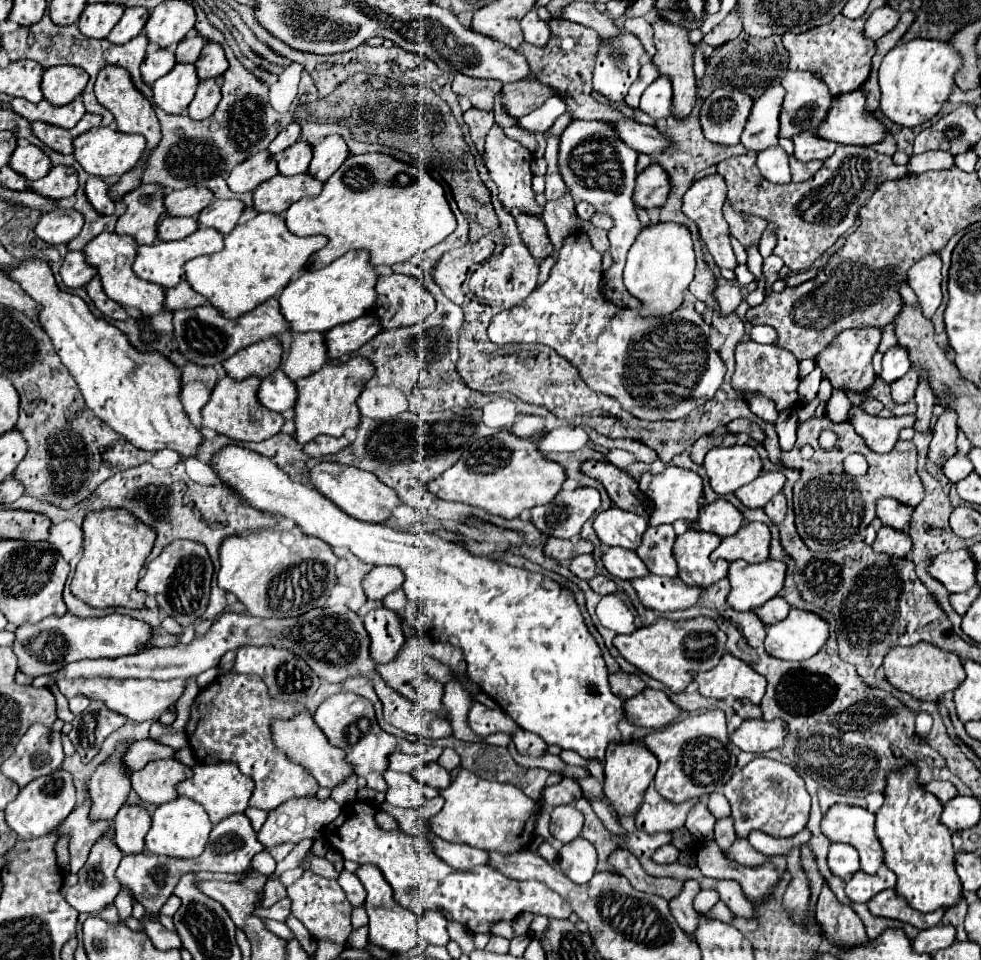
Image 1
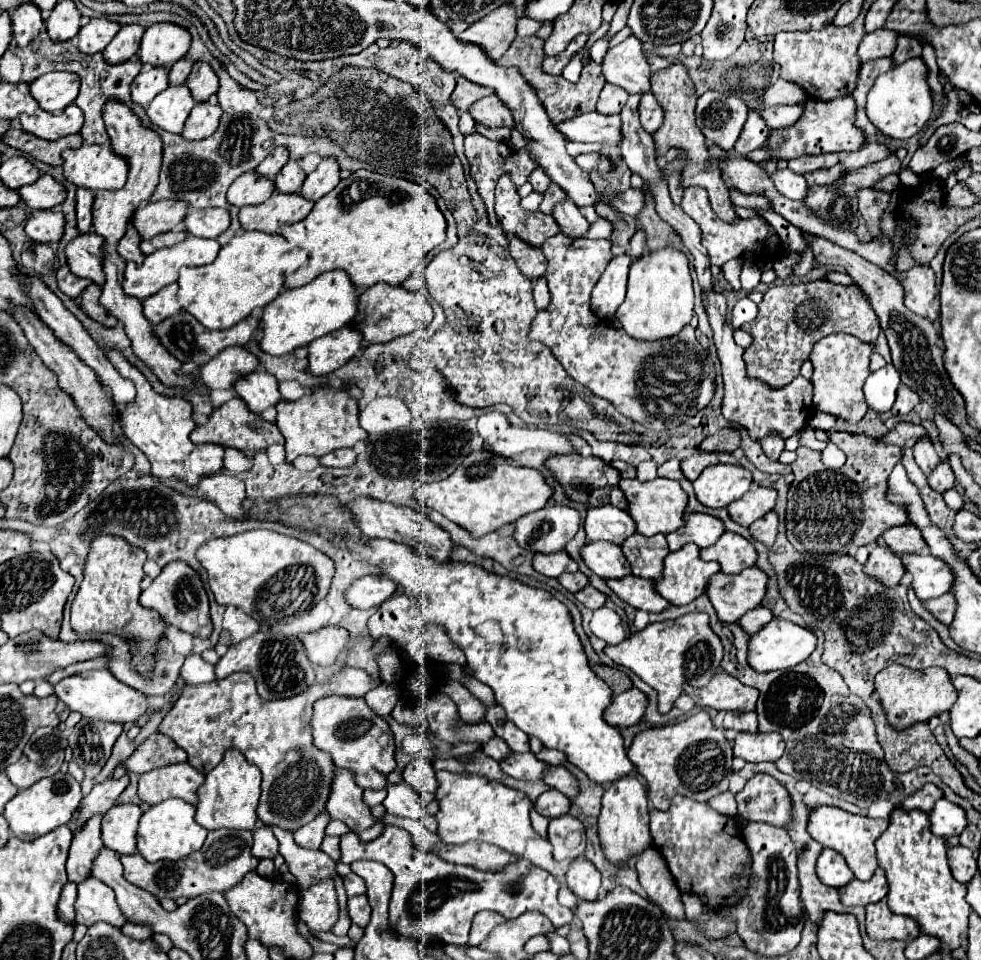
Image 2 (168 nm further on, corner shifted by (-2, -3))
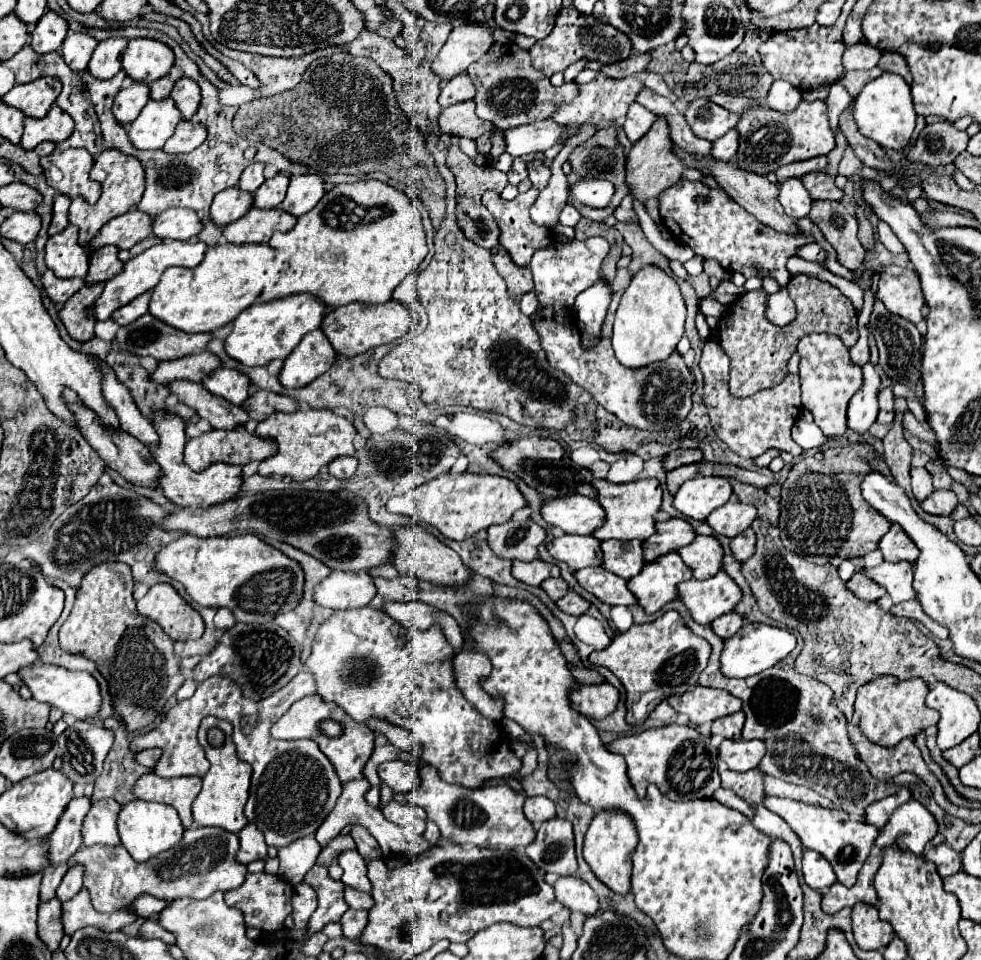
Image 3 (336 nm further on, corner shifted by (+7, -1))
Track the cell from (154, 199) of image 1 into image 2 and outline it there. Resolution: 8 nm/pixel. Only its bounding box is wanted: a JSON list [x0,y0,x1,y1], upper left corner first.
[118,224,146,264]

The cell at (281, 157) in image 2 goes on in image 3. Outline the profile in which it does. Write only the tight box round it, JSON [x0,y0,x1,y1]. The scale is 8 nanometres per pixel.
[239,162,263,194]

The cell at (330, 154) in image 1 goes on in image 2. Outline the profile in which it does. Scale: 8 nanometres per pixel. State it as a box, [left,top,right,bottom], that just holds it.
[300,156,340,202]

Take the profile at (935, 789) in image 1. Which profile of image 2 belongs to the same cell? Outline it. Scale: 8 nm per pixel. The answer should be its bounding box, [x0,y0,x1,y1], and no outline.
[902,784,944,812]

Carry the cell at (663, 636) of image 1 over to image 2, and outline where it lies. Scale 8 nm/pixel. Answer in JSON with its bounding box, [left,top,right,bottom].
[604,612,722,714]

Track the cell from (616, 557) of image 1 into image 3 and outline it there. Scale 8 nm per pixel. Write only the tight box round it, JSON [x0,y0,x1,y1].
[547,534,599,570]

